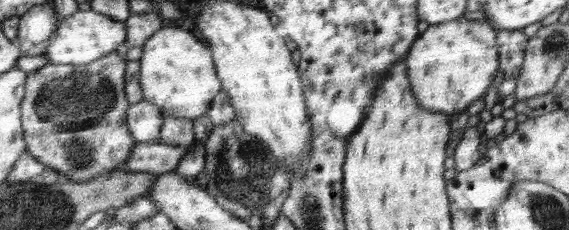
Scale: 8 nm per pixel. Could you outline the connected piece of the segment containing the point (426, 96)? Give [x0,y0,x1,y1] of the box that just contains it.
[406,17,498,114]

